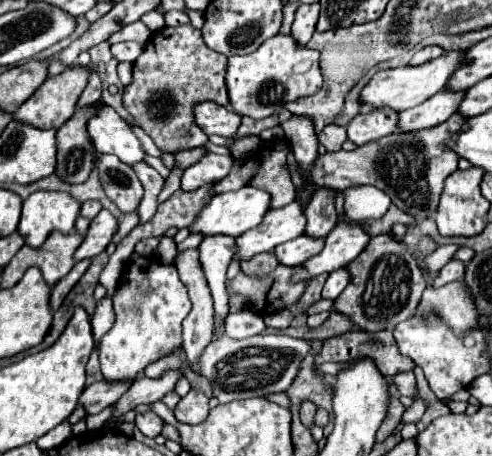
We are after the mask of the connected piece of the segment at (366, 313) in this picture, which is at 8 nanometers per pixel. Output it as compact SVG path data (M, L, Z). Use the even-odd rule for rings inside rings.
M386 234L374 236L368 248L350 262L352 280L344 288L344 292L334 300L334 310L340 314L348 314L356 326L364 332L378 332L378 330L394 330L402 320L408 320L426 288L426 280L422 270L418 268L414 256L408 248L400 242L394 242Z

